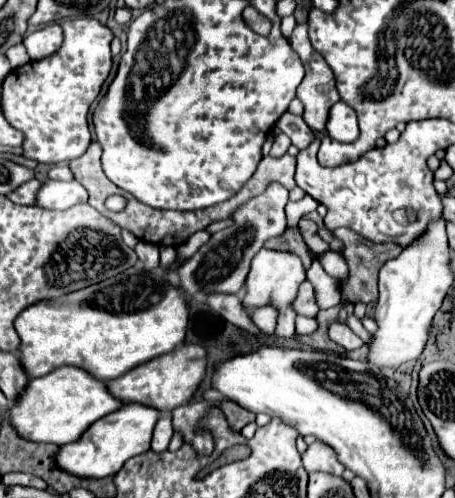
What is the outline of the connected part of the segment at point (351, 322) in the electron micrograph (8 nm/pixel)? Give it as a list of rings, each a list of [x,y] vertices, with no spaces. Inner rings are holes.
[[[347,316],[347,320],[345,320],[345,324],[361,338],[361,340],[369,340],[369,332],[361,326],[361,322],[359,322],[359,318],[357,316]]]

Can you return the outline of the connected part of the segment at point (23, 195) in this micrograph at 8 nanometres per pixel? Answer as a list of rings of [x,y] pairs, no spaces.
[[[29,180],[29,182],[21,184],[17,190],[9,192],[7,198],[15,204],[27,204],[29,206],[29,204],[33,204],[33,196],[35,196],[37,188],[41,188],[41,182],[39,180]]]

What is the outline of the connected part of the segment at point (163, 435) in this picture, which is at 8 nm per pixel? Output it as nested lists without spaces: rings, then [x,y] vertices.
[[[163,414],[163,416],[157,420],[157,424],[155,424],[153,440],[151,440],[151,448],[153,448],[155,452],[163,452],[163,450],[167,450],[171,436],[173,436],[171,416],[169,416],[169,414]]]

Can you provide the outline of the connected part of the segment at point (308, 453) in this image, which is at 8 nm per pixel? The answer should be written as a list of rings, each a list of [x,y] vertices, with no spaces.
[[[321,440],[309,444],[309,448],[303,452],[303,466],[307,472],[333,472],[337,476],[341,476],[345,470],[345,466],[337,460],[335,450]]]

